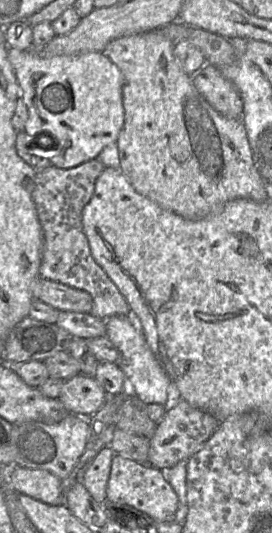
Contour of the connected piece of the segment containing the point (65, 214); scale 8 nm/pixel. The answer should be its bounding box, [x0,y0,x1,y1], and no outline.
[32,158,130,320]

